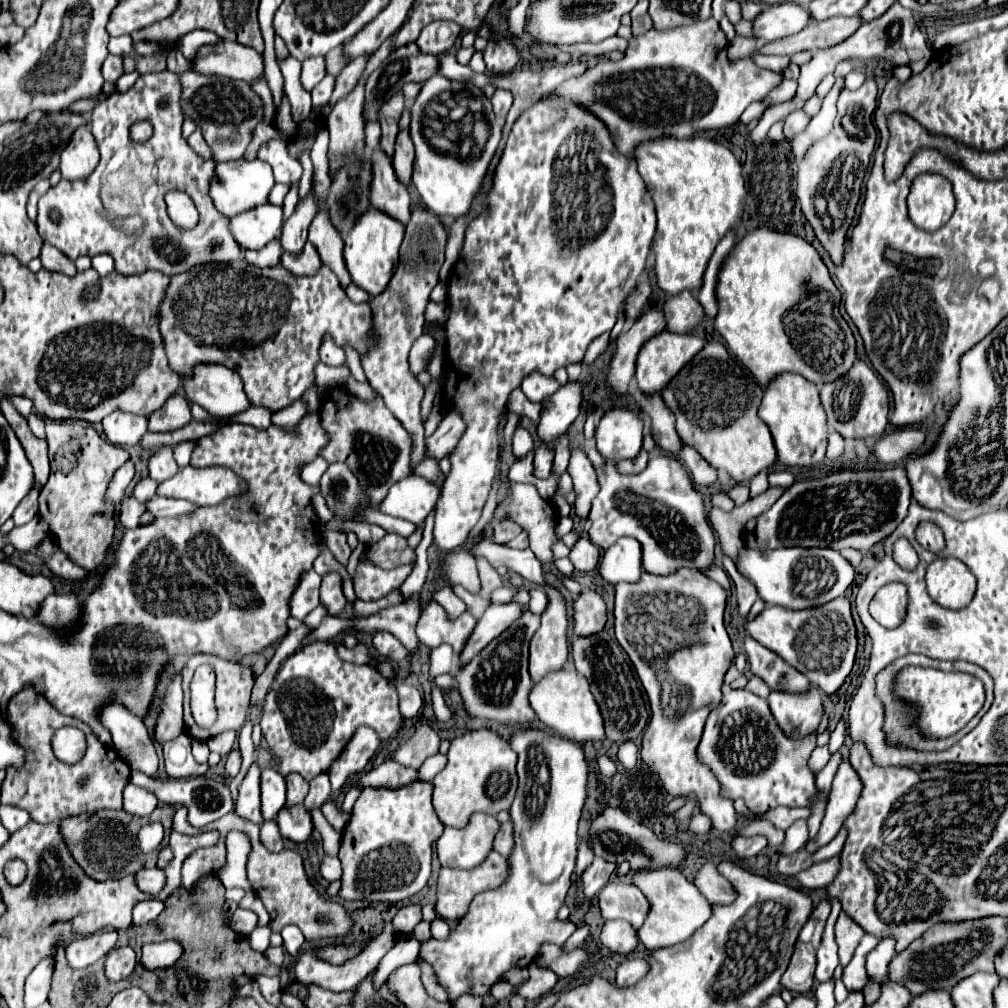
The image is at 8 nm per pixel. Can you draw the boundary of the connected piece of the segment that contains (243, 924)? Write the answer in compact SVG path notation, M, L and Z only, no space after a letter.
M236 909L232 919L230 919L230 927L238 933L238 935L250 935L256 929L258 923L258 915L254 911L248 909Z

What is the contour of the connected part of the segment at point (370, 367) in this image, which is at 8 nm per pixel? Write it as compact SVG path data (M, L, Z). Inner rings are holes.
M412 203L412 221L406 225L404 241L400 247L400 261L388 289L372 299L372 337L376 337L376 345L368 349L368 353L360 359L362 369L366 373L368 383L382 395L384 405L390 413L410 431L413 446L410 454L410 467L414 467L424 457L424 427L420 421L420 401L424 397L424 387L414 379L408 369L408 351L416 337L422 333L424 323L424 307L428 303L430 291L438 283L438 271L444 261L446 247L446 227L444 221L430 213L424 205Z

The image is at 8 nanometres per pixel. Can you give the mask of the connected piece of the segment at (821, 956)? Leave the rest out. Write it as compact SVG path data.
M830 899L830 903L832 903L832 911L828 915L828 921L826 921L816 954L817 962L814 977L818 983L832 979L832 973L840 963L838 961L838 945L834 941L834 923L836 923L838 913L842 911L842 907L840 907L840 901L836 901L836 899Z

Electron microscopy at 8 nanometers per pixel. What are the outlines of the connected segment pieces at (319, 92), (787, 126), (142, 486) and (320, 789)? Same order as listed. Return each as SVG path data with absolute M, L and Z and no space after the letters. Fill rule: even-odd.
M327 75L311 91L312 107L318 107L328 103L332 95L335 84L335 76Z
M792 111L790 115L784 117L784 133L786 131L798 133L800 129L804 129L808 125L808 121L810 121L810 117L806 117L802 111Z
M144 477L134 489L134 497L140 499L142 503L148 503L148 497L156 497L156 489L158 489L158 483L150 477Z
M320 773L320 777L314 777L310 781L310 791L308 791L308 797L304 799L304 805L306 809L314 809L314 807L320 807L330 795L330 783L328 783L328 775L326 773Z

